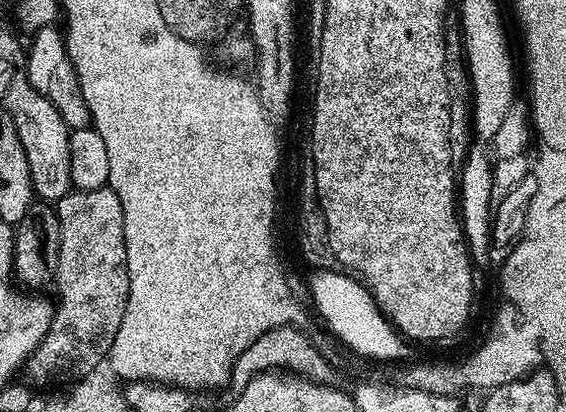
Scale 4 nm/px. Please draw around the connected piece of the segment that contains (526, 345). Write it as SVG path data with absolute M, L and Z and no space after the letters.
M503 304L494 318L494 327L490 330L490 339L475 352L471 358L458 362L455 366L418 366L410 370L406 378L416 390L428 393L457 395L460 390L482 390L489 392L495 386L503 386L515 382L543 365L544 334L536 324L528 319L519 308L511 304Z

